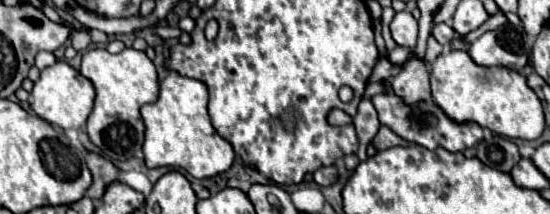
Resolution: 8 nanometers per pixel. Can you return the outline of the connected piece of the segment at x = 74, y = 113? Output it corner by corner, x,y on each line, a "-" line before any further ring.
56,61
52,67
46,67
40,71
40,79
34,83
34,89
30,93
30,109
40,119
60,127
60,129
74,129
84,127
94,103
94,87
88,79
84,79
76,69
72,69
68,63

